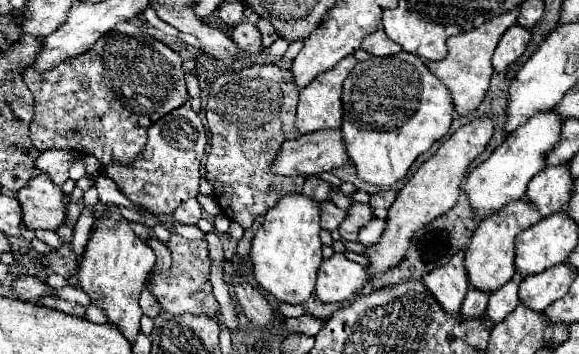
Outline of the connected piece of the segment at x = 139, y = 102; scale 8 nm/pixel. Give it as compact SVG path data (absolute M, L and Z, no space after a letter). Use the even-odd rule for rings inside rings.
M120 23L116 29L106 33L88 53L56 65L52 73L36 73L28 67L22 73L24 83L34 95L34 119L30 125L30 141L36 149L78 149L96 155L96 159L108 167L120 163L130 167L132 161L146 147L146 131L160 117L188 101L182 59L176 51L146 35L142 29L132 23Z

